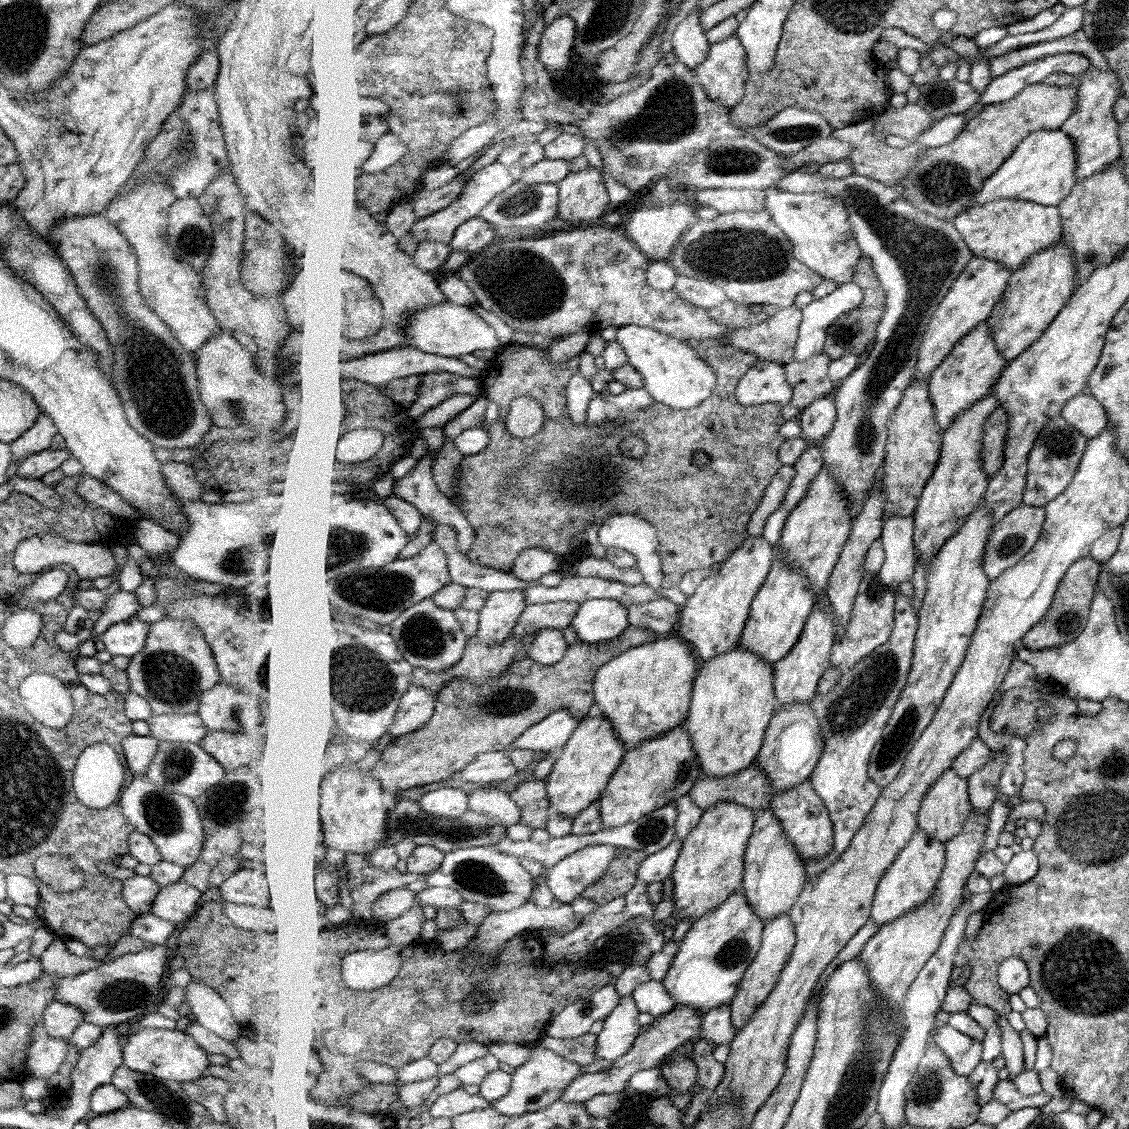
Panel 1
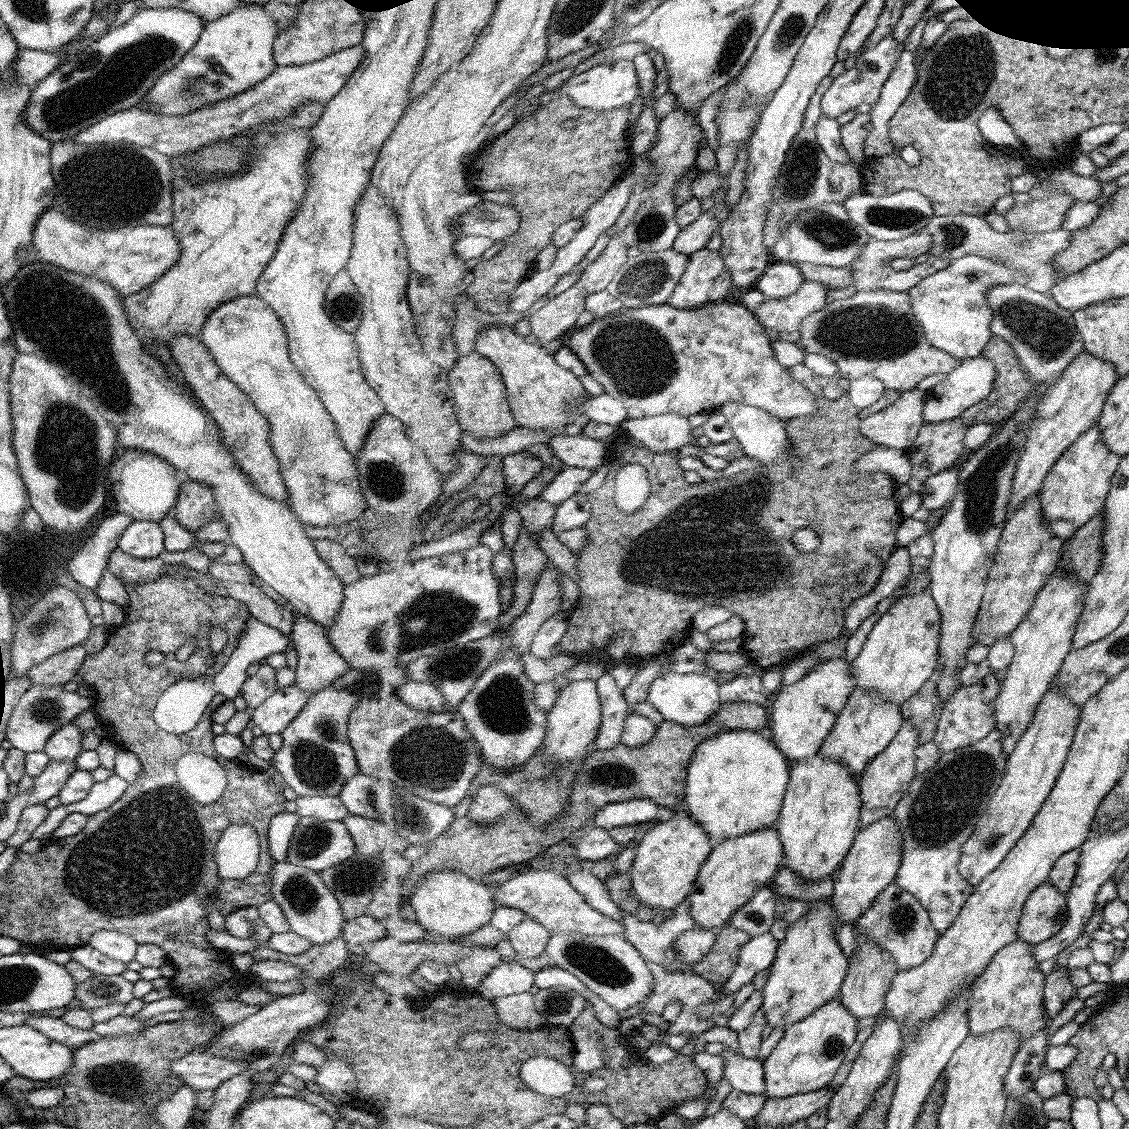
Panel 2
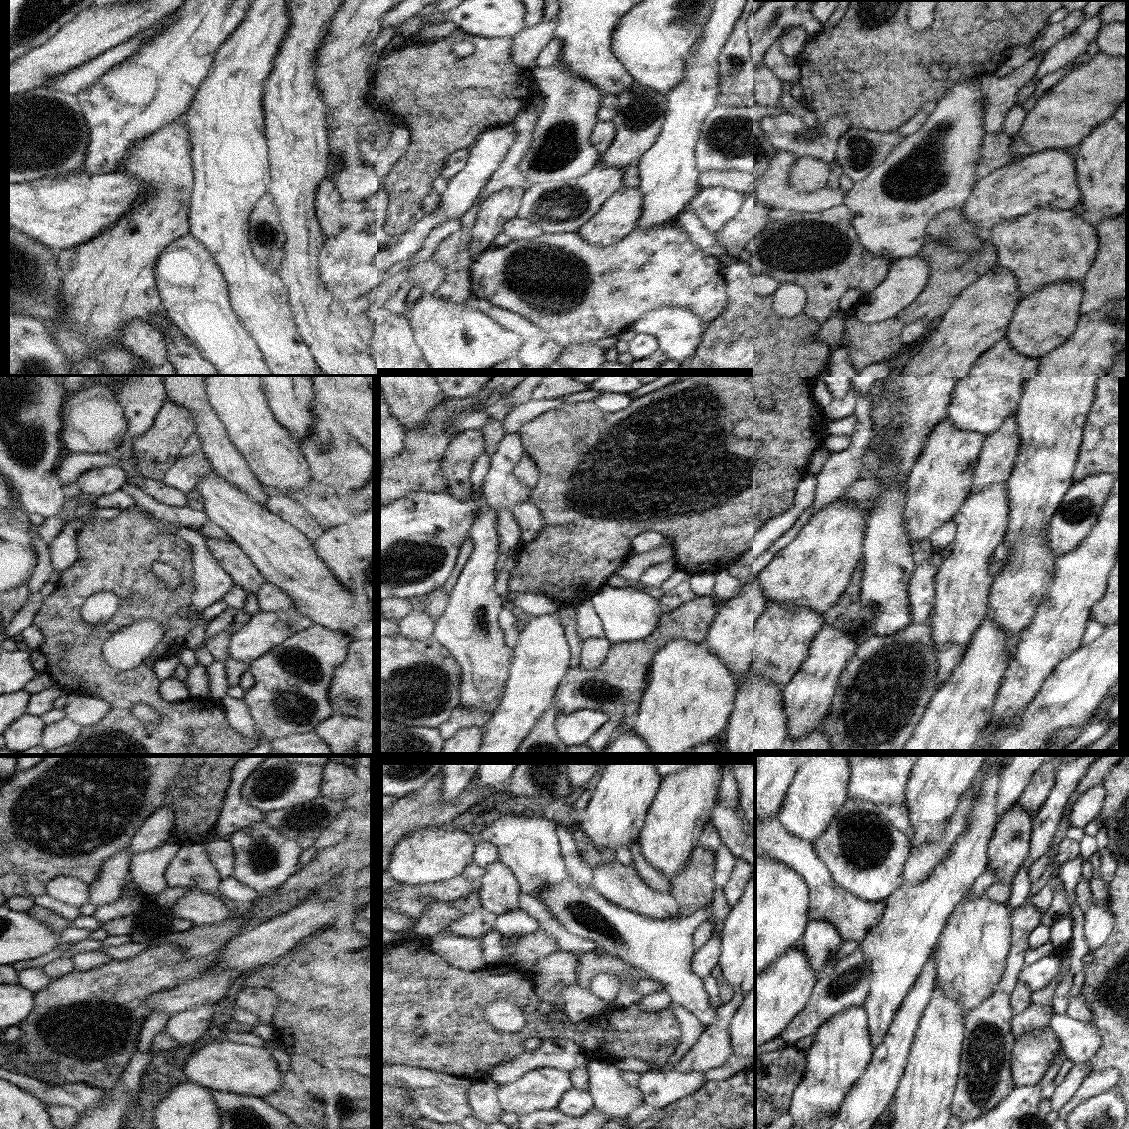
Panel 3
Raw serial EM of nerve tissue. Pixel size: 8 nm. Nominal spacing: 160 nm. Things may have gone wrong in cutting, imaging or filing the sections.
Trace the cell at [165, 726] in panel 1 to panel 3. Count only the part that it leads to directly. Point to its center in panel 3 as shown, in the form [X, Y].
[303, 745]

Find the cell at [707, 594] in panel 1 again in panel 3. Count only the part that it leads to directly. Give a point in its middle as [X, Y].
[738, 633]

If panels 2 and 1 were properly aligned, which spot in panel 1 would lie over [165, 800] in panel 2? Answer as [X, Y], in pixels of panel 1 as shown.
[15, 724]

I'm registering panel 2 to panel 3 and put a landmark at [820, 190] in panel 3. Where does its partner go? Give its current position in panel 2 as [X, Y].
[893, 275]

